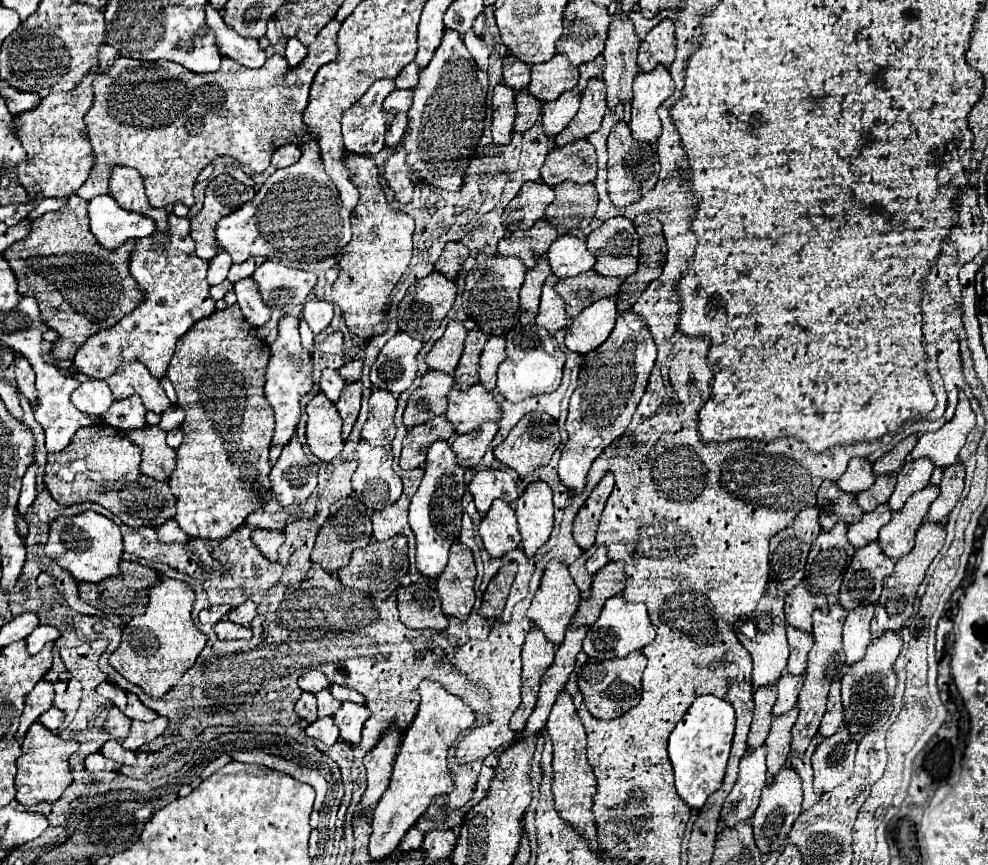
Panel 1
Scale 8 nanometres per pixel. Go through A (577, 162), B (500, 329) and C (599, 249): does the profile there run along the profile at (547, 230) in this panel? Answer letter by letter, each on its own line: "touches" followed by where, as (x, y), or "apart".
A: apart
B: touches (514, 256)
C: apart

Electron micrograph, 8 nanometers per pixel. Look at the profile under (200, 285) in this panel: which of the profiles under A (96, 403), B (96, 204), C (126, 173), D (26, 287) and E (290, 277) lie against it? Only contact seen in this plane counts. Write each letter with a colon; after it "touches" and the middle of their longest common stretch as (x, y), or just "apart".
A: touches (97, 377)
B: touches (143, 237)
C: touches (168, 231)
D: touches (129, 311)
E: apart

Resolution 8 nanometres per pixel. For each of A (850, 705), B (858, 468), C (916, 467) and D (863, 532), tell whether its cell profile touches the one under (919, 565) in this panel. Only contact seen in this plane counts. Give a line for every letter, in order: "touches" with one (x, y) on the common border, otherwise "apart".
A: touches (884, 632)
B: apart
C: apart
D: apart

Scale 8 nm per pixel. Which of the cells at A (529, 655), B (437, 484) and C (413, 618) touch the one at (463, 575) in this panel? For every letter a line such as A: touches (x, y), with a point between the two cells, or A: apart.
A: apart
B: touches (447, 559)
C: touches (440, 603)

